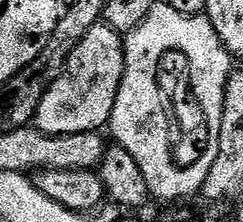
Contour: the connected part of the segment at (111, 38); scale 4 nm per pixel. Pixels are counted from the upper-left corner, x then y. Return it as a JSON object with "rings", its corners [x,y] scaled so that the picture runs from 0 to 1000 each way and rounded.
{"rings":[[[424,99],[370,126],[288,243],[255,342],[210,383],[160,468],[140,554],[148,577],[193,608],[305,608],[424,581],[457,545],[510,324],[506,167]]]}

